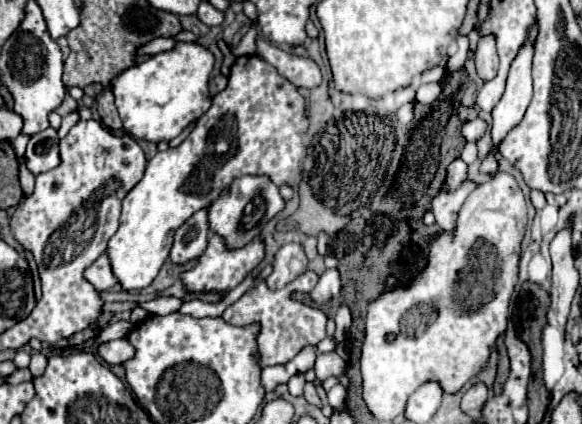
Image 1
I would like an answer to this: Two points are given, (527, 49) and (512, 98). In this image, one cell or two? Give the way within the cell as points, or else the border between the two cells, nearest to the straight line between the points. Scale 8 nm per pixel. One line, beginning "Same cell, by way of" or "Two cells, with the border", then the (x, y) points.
Same cell, by way of (522, 75)

